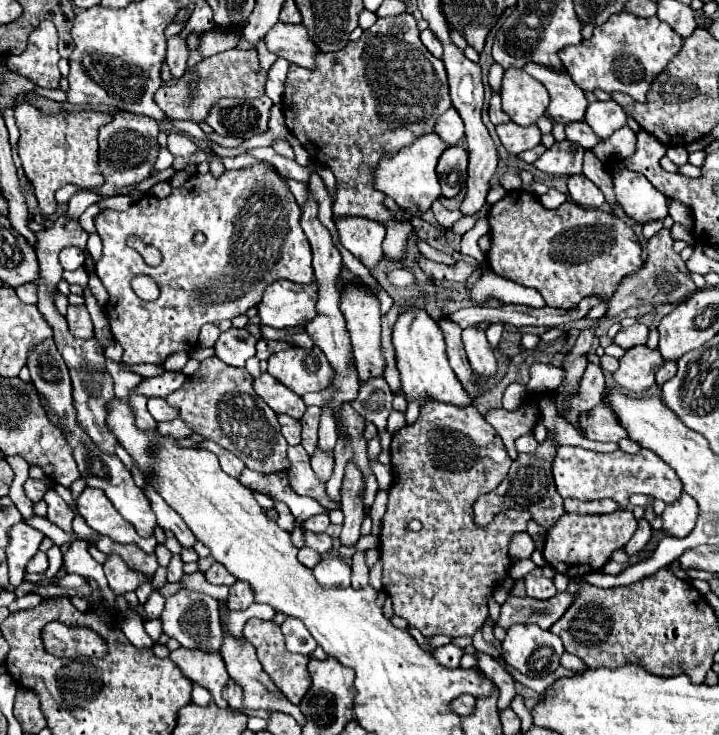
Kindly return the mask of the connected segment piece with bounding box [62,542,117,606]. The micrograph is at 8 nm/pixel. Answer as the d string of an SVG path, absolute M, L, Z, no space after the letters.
M86 542L70 544L70 550L64 554L62 568L66 570L66 574L80 574L80 576L94 578L103 593L104 604L107 606L114 605L117 596L110 590L109 586L106 586L106 578L104 578L104 572L102 572L102 564L98 564L88 554L88 544Z

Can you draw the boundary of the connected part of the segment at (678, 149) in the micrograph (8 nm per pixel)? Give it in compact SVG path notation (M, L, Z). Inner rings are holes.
M672 146L672 148L668 148L668 154L666 154L674 164L678 164L678 166L682 166L682 164L686 164L688 162L688 152L686 152L686 148L684 146Z

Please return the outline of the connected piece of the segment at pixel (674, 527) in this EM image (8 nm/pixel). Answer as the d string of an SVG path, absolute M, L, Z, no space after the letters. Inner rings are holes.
M682 492L682 498L674 502L674 506L668 506L662 514L662 532L672 538L684 538L692 532L696 524L698 508L694 506L694 500Z

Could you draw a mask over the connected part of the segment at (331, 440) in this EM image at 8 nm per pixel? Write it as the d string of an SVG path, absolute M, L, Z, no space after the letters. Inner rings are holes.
M322 410L322 420L320 420L320 442L318 446L322 448L322 452L332 452L336 446L338 434L336 434L336 422L330 416L330 410Z

